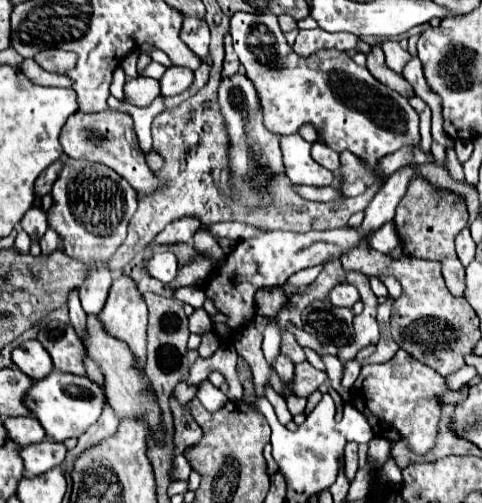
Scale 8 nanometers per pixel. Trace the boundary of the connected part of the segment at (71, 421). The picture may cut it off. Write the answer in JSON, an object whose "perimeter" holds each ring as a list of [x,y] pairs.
{"perimeter":[[[51,371],[45,379],[33,383],[25,397],[25,403],[41,421],[47,437],[53,437],[53,441],[65,441],[69,437],[81,437],[87,427],[99,419],[107,405],[107,397],[105,389],[89,377]]]}

